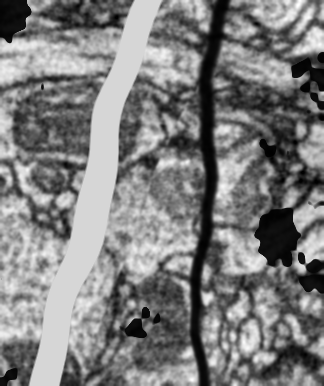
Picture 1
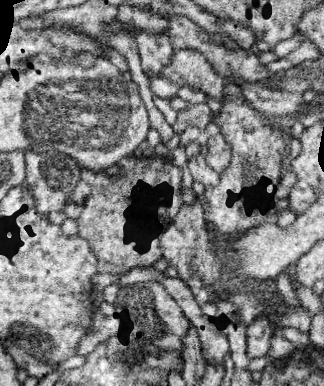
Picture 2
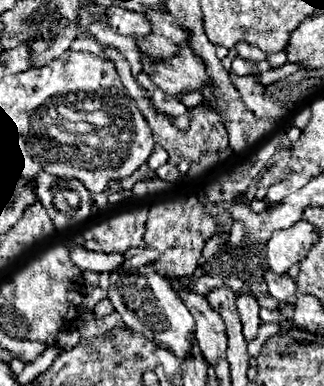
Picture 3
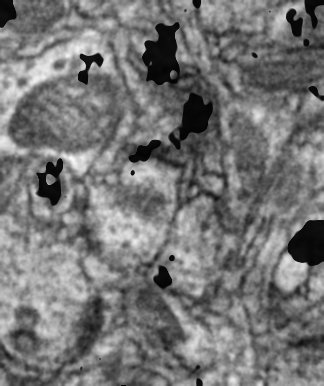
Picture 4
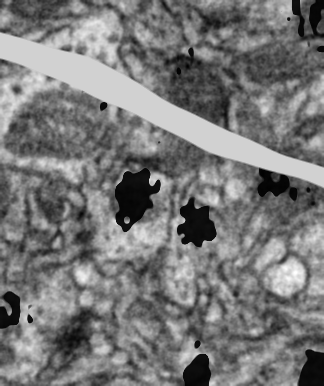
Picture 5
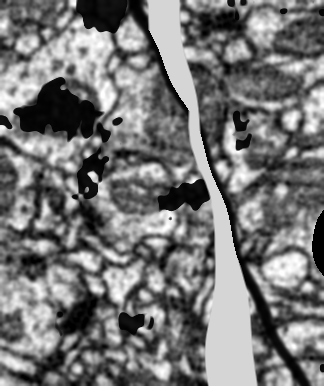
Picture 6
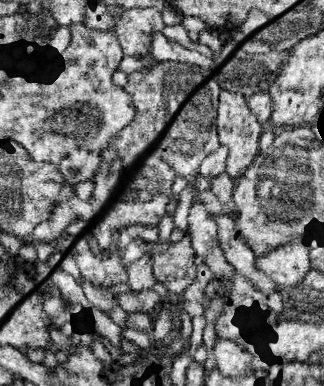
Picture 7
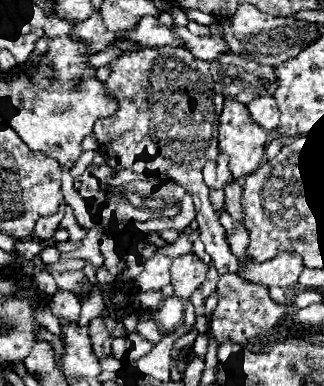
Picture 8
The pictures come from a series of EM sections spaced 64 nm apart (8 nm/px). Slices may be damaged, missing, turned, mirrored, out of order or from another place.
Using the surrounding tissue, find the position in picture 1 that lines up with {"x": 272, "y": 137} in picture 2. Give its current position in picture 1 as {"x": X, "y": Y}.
{"x": 277, "y": 125}

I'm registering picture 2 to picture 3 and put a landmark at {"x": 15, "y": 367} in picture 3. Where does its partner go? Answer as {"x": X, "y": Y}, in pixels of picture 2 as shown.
{"x": 24, "y": 372}

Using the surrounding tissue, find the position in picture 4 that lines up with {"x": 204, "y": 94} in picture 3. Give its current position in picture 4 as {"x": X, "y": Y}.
{"x": 195, "y": 79}

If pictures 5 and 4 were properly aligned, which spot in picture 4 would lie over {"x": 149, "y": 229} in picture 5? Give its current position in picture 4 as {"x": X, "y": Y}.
{"x": 156, "y": 223}

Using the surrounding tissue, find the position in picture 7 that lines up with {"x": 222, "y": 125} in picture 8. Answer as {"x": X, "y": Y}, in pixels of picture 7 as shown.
{"x": 219, "y": 119}

